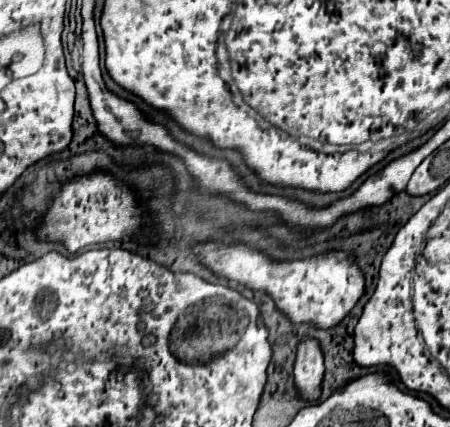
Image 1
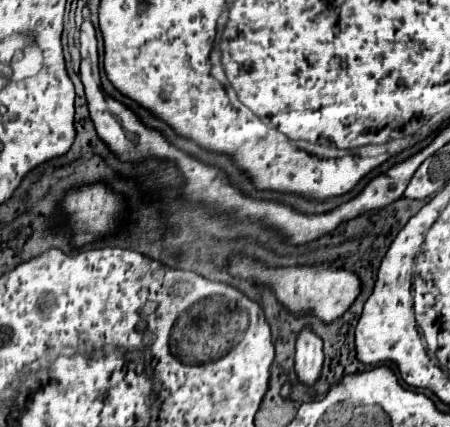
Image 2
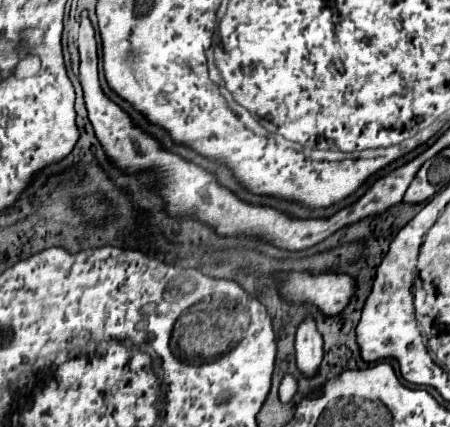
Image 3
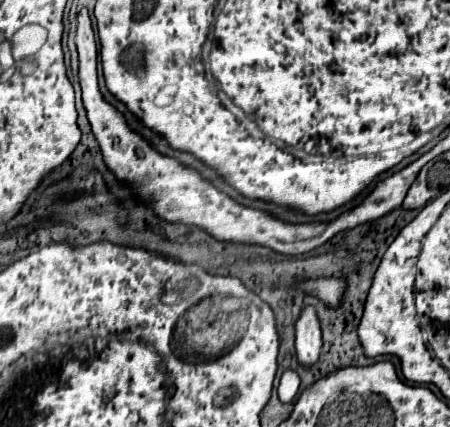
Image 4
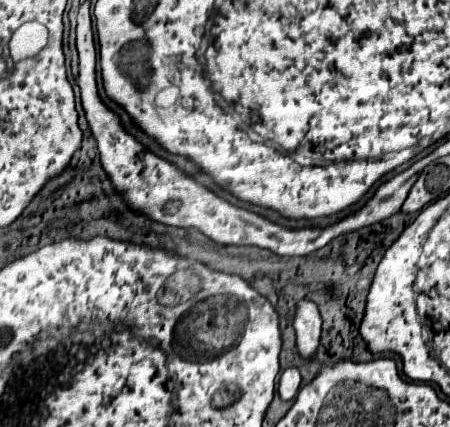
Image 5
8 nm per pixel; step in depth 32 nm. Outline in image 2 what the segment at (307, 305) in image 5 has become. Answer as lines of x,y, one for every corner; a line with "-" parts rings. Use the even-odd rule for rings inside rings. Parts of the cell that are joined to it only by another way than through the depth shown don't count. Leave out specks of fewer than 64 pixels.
302,330
296,342
296,376
298,382
312,388
322,374
322,340
310,330

